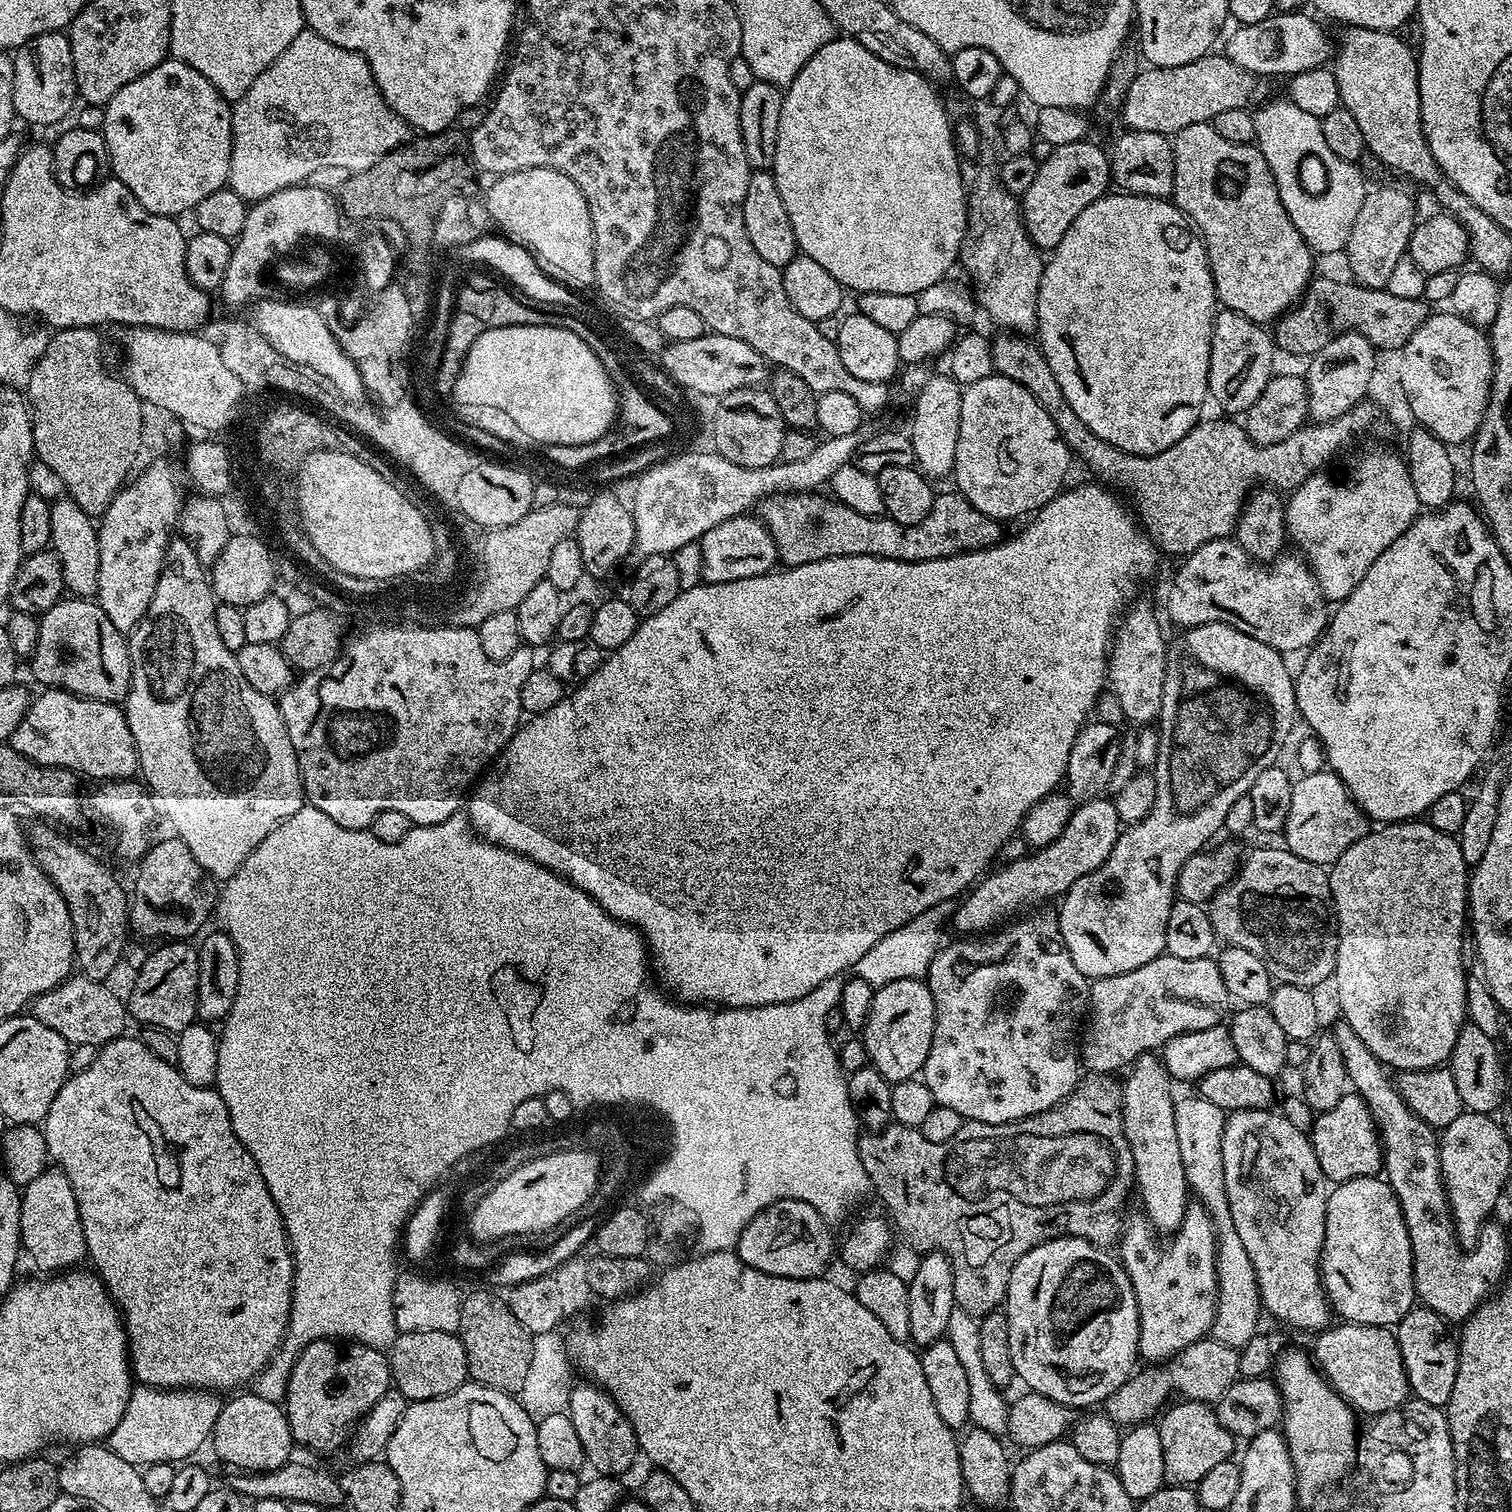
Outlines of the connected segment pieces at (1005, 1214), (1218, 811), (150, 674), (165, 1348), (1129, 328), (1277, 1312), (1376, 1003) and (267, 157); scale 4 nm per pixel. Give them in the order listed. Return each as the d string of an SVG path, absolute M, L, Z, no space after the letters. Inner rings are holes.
M1088 1072L1081 1075L1076 1089L1048 1112L1036 1115L1036 1128L1026 1130L1025 1120L1009 1120L1007 1124L987 1124L980 1122L980 1130L972 1130L967 1122L960 1127L958 1134L950 1138L950 1142L930 1142L922 1138L919 1127L892 1122L879 1131L865 1131L856 1141L858 1154L862 1158L862 1166L868 1175L868 1183L873 1193L880 1195L882 1203L888 1207L887 1215L894 1225L895 1231L904 1235L903 1243L916 1249L921 1254L941 1252L952 1263L954 1274L954 1298L956 1307L966 1310L966 1314L983 1318L997 1311L1005 1303L1008 1294L1010 1274L1022 1258L1036 1244L1046 1240L1055 1240L1058 1236L1077 1236L1091 1244L1097 1244L1102 1249L1115 1245L1122 1231L1122 1215L1120 1211L1128 1204L1124 1186L1124 1160L1126 1164L1126 1144L1123 1140L1123 1114L1121 1112L1121 1081L1115 1075L1102 1072Z
M1203 624L1183 629L1179 635L1176 645L1171 645L1168 654L1168 669L1164 671L1164 693L1158 717L1160 741L1158 742L1158 758L1154 765L1156 777L1154 806L1150 810L1150 814L1146 814L1144 820L1127 825L1114 842L1114 850L1110 850L1106 862L1102 862L1102 866L1098 866L1098 870L1078 878L1078 882L1074 882L1074 886L1070 886L1059 901L1061 904L1058 919L1066 950L1074 962L1074 966L1078 966L1080 973L1092 980L1101 980L1114 974L1126 974L1130 970L1138 970L1138 966L1146 966L1146 962L1165 955L1166 918L1170 918L1172 902L1178 896L1176 882L1182 864L1196 852L1201 851L1209 843L1207 840L1216 831L1219 833L1223 829L1224 819L1230 806L1234 806L1234 802L1238 802L1238 798L1247 796L1250 786L1254 786L1254 778L1258 778L1258 774L1262 774L1262 770L1273 767L1279 761L1276 759L1280 756L1280 747L1283 746L1284 739L1291 734L1292 723L1297 723L1298 720L1293 673L1291 671L1288 673L1288 668L1284 665L1285 657L1270 646L1266 646L1266 642L1258 642L1258 638L1250 638L1250 634L1242 634L1242 630L1234 630L1234 626L1229 624Z
M183 538L169 539L168 547L164 549L164 565L158 574L158 586L154 586L154 598L150 598L148 613L140 619L140 625L132 629L127 637L128 653L132 663L132 686L128 695L122 701L124 717L130 726L130 734L134 734L136 753L140 759L139 771L144 772L143 783L158 797L159 807L168 815L172 823L175 835L187 846L190 854L198 862L198 866L209 877L212 876L217 882L228 880L246 862L248 855L255 850L258 842L270 834L290 814L298 814L298 810L304 807L306 797L304 795L304 783L300 777L300 767L294 746L290 742L290 734L284 725L284 719L280 713L280 705L271 695L259 693L254 686L246 680L236 661L236 653L226 650L222 638L218 638L218 626L214 626L214 610L217 599L213 593L209 573L206 565L194 554L194 550Z
M125 1034L103 1045L100 1052L80 1073L69 1075L64 1081L58 1098L50 1102L50 1110L44 1115L42 1131L46 1138L51 1163L66 1174L70 1190L74 1190L74 1202L78 1202L78 1214L82 1218L82 1234L88 1247L87 1259L92 1260L100 1281L103 1282L112 1301L124 1317L124 1332L128 1335L128 1355L133 1377L149 1388L206 1389L218 1394L240 1390L243 1384L251 1385L256 1375L280 1350L288 1334L288 1319L292 1305L292 1283L294 1266L292 1250L288 1246L288 1235L270 1198L270 1190L250 1154L238 1142L226 1102L222 1102L215 1087L203 1088L186 1082L186 1078L175 1064L154 1058L150 1050L135 1035Z
M1105 194L1099 196L1074 222L1070 222L1070 230L1062 234L1062 242L1051 249L1049 258L1041 274L1041 284L1037 294L1037 322L1035 331L1040 334L1038 343L1044 351L1046 362L1050 362L1050 370L1054 370L1054 378L1058 378L1058 386L1062 386L1062 394L1066 394L1066 402L1098 438L1110 442L1110 446L1118 446L1118 450L1129 452L1135 456L1153 456L1162 450L1170 450L1174 442L1182 442L1186 434L1202 419L1200 411L1204 408L1204 399L1209 399L1208 375L1210 374L1210 346L1212 345L1212 323L1216 321L1218 301L1212 271L1208 265L1208 251L1204 248L1203 239L1194 231L1187 216L1176 207L1171 199L1159 196L1134 196L1131 194Z
M1251 1108L1238 1110L1225 1119L1222 1134L1222 1170L1226 1178L1226 1194L1230 1202L1230 1214L1234 1218L1234 1230L1238 1230L1238 1238L1242 1238L1242 1246L1246 1246L1246 1254L1250 1254L1250 1262L1254 1266L1254 1274L1260 1291L1260 1302L1265 1313L1277 1316L1284 1324L1292 1328L1305 1328L1311 1334L1319 1334L1333 1323L1334 1313L1327 1296L1324 1294L1324 1284L1320 1281L1320 1255L1326 1234L1326 1206L1330 1182L1322 1174L1322 1166L1318 1166L1318 1158L1312 1149L1312 1142L1307 1131L1299 1129L1288 1122L1279 1111L1268 1108Z
M1423 819L1401 820L1399 824L1386 824L1377 827L1375 830L1369 831L1358 842L1354 842L1354 846L1350 846L1346 850L1346 854L1342 854L1330 866L1328 872L1328 881L1330 882L1330 890L1332 891L1332 901L1336 907L1336 929L1338 930L1338 950L1336 951L1336 970L1334 973L1334 985L1336 984L1336 1000L1340 1003L1340 1012L1343 1023L1349 1024L1354 1030L1354 1034L1358 1034L1358 1038L1362 1038L1362 1042L1366 1042L1366 1046L1373 1054L1380 1059L1380 1063L1392 1070L1406 1071L1424 1071L1427 1068L1441 1067L1451 1056L1454 1050L1454 1042L1458 1040L1458 1030L1466 1022L1464 1016L1468 1012L1468 980L1464 977L1464 932L1466 936L1466 917L1469 915L1468 906L1468 881L1470 879L1470 867L1462 858L1462 850L1459 849L1459 842L1456 836L1447 836L1442 830L1434 830L1434 826L1425 822Z
M305 30L298 34L298 38L294 38L294 42L290 42L290 46L286 46L286 50L272 65L262 70L258 78L254 78L254 86L250 86L250 90L246 90L246 94L242 94L242 98L232 104L232 153L227 187L235 190L244 201L255 202L283 188L292 188L295 184L305 183L308 176L322 166L342 166L349 174L366 170L374 166L374 162L393 152L395 148L401 148L408 143L409 139L408 123L398 114L394 114L386 98L382 98L366 58L362 58L354 50L342 50L342 46L334 46L334 42L326 42L326 38L322 38L317 32Z

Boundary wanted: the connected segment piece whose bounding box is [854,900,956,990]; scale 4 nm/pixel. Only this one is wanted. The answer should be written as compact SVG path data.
M951 900L938 902L938 906L930 906L918 918L906 922L906 926L898 926L898 930L890 930L882 942L874 942L862 958L858 958L854 969L855 979L865 980L871 988L878 989L890 982L899 980L919 980L927 977L928 966L932 961L936 949L941 947L940 931L951 921L956 912L956 904Z

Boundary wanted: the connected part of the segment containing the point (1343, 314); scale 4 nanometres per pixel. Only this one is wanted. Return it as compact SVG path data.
M1317 275L1309 280L1300 303L1293 304L1274 324L1274 344L1277 349L1312 357L1326 342L1343 332L1362 334L1381 353L1399 353L1414 338L1418 326L1430 315L1430 305L1423 298L1398 298L1382 288L1365 288L1362 284L1331 280Z

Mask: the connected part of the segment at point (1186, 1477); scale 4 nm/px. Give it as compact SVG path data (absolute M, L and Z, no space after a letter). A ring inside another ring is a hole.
M1186 1399L1176 1403L1163 1413L1164 1421L1159 1421L1158 1424L1162 1438L1164 1479L1172 1486L1195 1486L1202 1478L1206 1478L1206 1473L1213 1466L1218 1466L1218 1462L1226 1462L1230 1459L1233 1455L1234 1437L1230 1430L1226 1430L1226 1426L1218 1422L1216 1410L1212 1404Z

